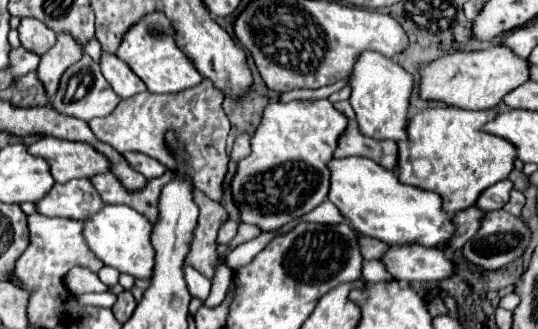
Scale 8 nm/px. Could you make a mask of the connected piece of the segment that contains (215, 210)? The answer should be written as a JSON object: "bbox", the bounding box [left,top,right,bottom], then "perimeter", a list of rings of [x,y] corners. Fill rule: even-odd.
{"bbox":[185,190,229,280],"perimeter":[[[193,190],[193,198],[199,206],[199,220],[197,228],[193,230],[193,240],[189,244],[189,256],[185,258],[185,266],[193,266],[205,278],[213,280],[221,264],[217,254],[217,232],[227,222],[229,214],[225,206],[209,200],[199,190]]]}

